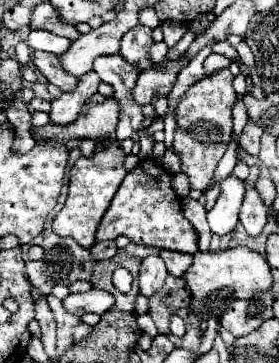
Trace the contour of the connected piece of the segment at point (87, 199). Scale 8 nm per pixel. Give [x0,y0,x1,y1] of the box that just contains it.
[51,138,127,248]

